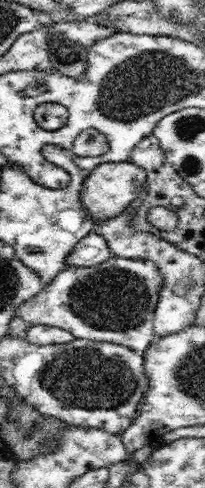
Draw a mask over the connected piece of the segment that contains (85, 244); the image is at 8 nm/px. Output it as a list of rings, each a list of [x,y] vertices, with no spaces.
[[[92,230],[90,234],[80,239],[68,255],[66,262],[67,266],[96,266],[112,256],[106,239]]]

